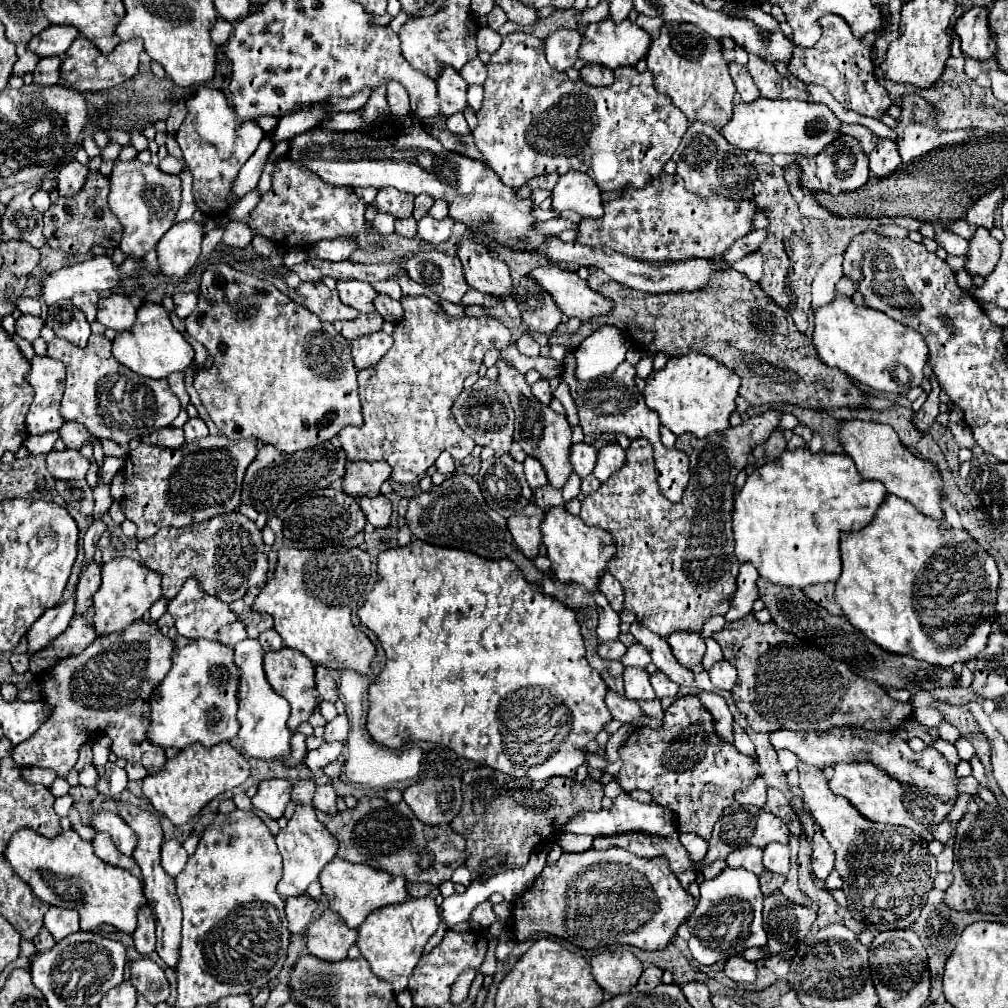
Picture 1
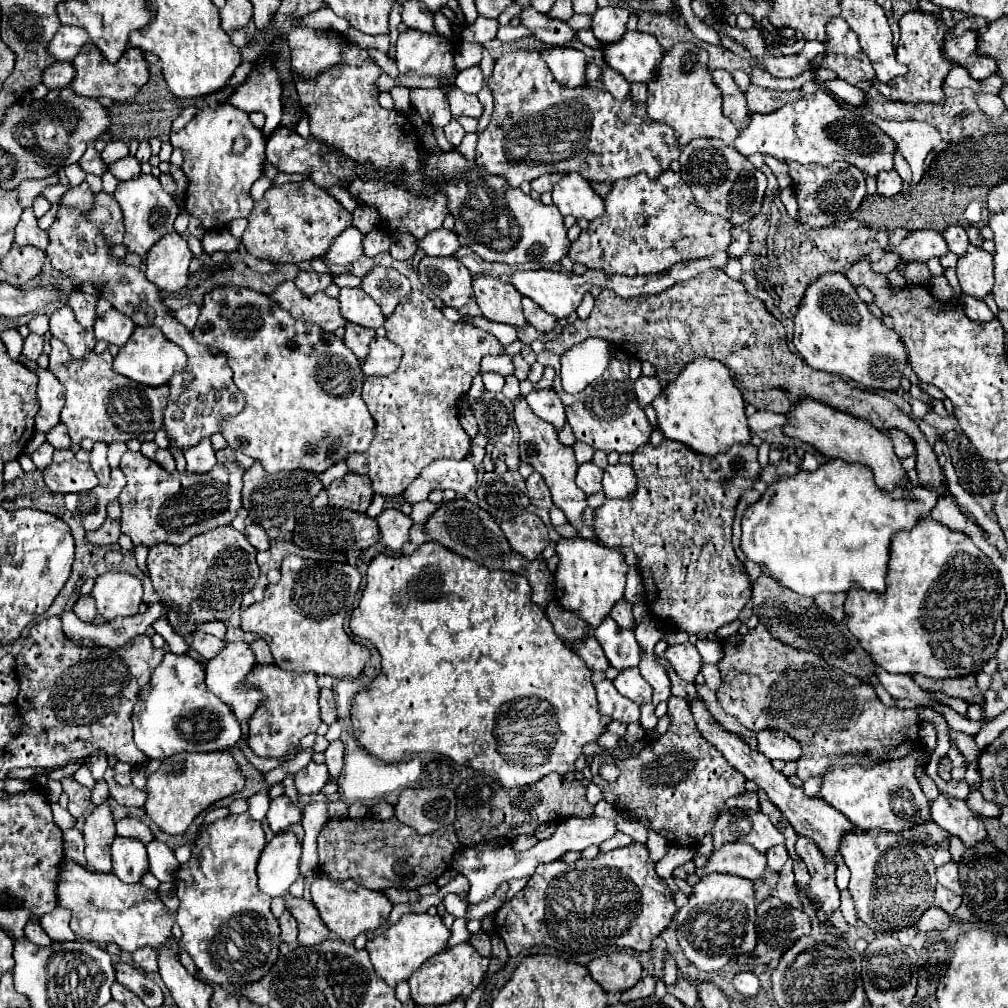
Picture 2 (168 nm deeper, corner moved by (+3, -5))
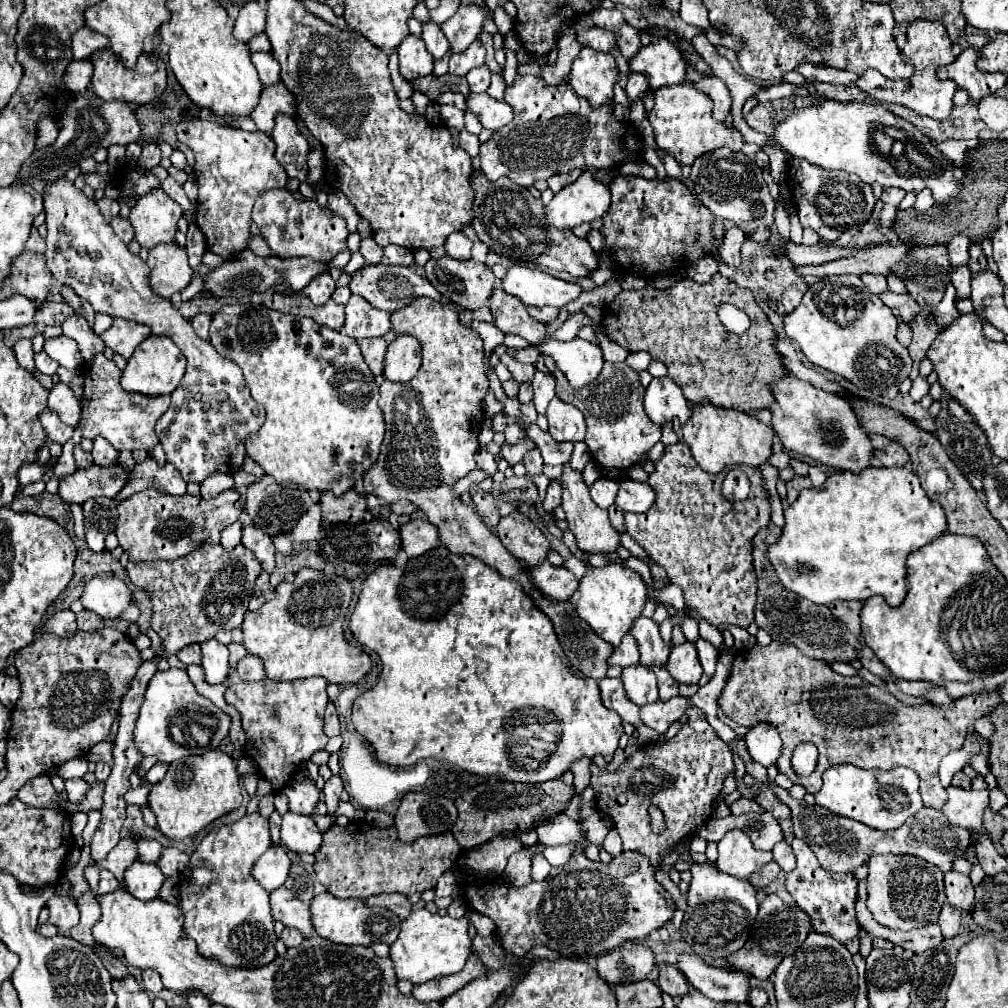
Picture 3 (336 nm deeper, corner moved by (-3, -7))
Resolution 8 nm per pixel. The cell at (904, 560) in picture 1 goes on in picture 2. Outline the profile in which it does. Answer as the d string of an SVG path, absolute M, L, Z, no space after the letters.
M925 517L925 519L919 519L917 521L917 527L909 529L909 531L899 531L897 535L893 535L891 539L891 547L889 547L889 565L887 565L887 589L883 593L875 593L875 591L863 591L861 587L853 587L849 589L847 593L847 599L845 599L845 623L849 627L849 631L859 639L861 647L871 655L873 663L883 667L885 671L889 673L905 673L905 675L913 675L913 673L919 673L919 675L925 675L925 677L931 677L931 679L943 679L943 677L961 677L961 675L969 675L969 673L975 673L979 671L997 651L997 643L999 639L1003 637L1003 621L1001 621L1001 611L1007 603L1007 597L1005 597L1005 591L1003 591L1003 583L1001 583L1001 577L999 577L999 571L995 569L995 565L991 563L991 559L985 555L983 557L983 551L979 551L973 541L965 535L965 533L957 533L957 531L951 531L949 527L937 523L935 519L931 517Z

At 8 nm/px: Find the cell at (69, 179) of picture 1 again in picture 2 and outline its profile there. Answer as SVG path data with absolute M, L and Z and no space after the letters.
M83 181L81 185L77 187L69 187L65 191L65 195L59 199L59 205L63 207L73 207L73 209L79 209L81 213L85 213L93 203L93 193L87 185L87 181Z

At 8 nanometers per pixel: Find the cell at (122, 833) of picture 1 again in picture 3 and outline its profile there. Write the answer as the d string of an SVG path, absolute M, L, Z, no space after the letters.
M135 861L131 869L127 869L125 873L127 891L141 901L153 901L159 895L163 881L165 881L165 875L159 871L155 863Z

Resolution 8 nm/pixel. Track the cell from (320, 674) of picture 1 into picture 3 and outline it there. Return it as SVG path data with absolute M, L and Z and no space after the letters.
M329 703L327 711L325 711L325 735L327 737L339 735L339 717L337 717L337 711L335 711L333 703Z

